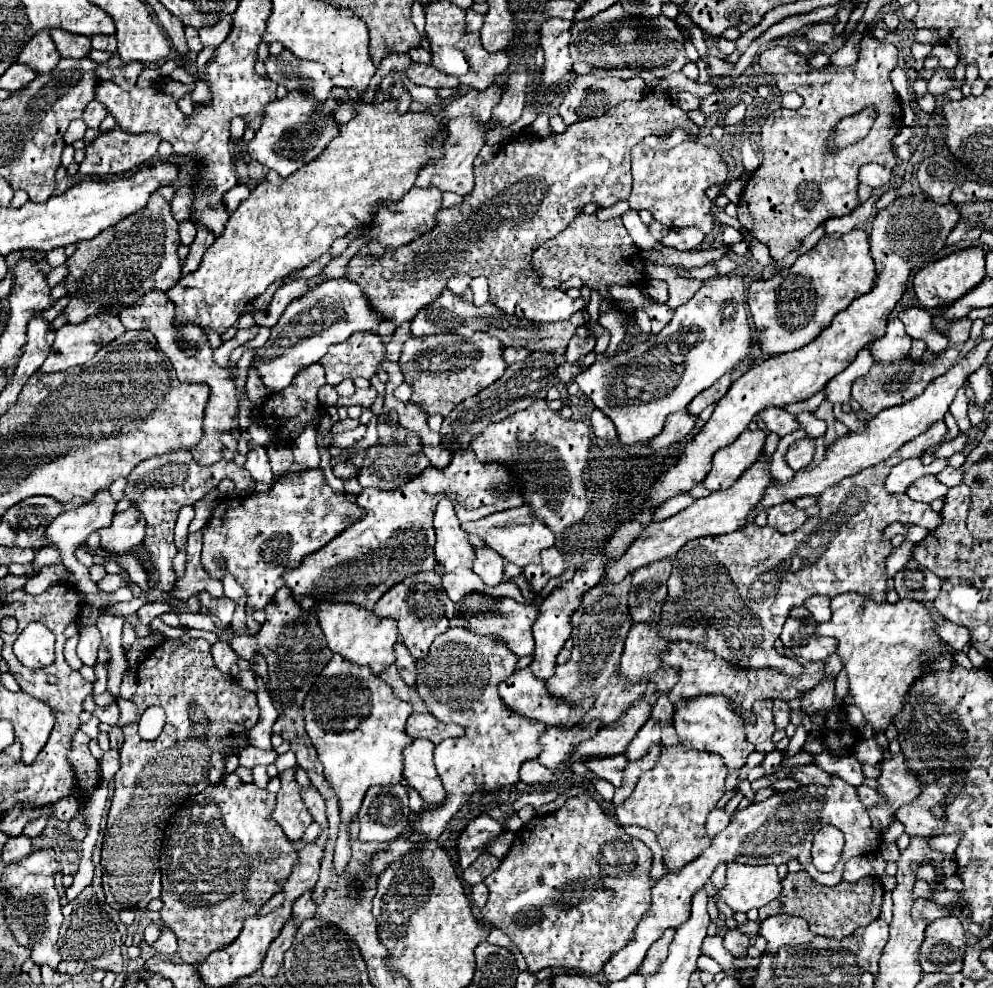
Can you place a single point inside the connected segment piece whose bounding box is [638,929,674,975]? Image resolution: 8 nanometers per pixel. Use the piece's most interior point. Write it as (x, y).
(657, 953)

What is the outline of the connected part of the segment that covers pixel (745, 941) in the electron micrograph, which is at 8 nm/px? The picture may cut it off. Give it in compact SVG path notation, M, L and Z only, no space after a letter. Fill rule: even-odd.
M732 929L726 933L724 937L724 947L734 955L734 957L746 957L746 949L750 945L750 939L740 933L738 929Z

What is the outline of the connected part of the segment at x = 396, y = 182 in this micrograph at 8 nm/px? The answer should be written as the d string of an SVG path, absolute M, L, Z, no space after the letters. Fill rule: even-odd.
M394 99L376 105L364 105L360 101L346 103L350 103L358 115L340 125L340 133L336 139L332 139L328 149L288 177L268 171L268 175L250 191L240 207L230 213L226 229L206 249L200 269L184 275L176 287L166 293L175 303L176 327L193 323L204 333L216 331L222 335L226 329L236 325L238 317L246 309L246 303L262 295L272 281L286 277L288 273L302 269L320 255L328 253L334 239L344 237L366 221L372 221L382 203L400 201L400 197L414 187L418 171L444 157L442 145L448 139L448 133L442 131L440 121L434 115L410 111L398 115L398 101Z

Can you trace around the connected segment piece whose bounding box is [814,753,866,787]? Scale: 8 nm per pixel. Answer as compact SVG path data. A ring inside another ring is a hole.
M820 753L820 755L814 755L814 765L822 767L830 775L844 777L844 781L848 781L854 787L860 787L866 781L866 775L862 771L862 765L852 755L846 755L846 757L838 757L836 759L830 753Z

